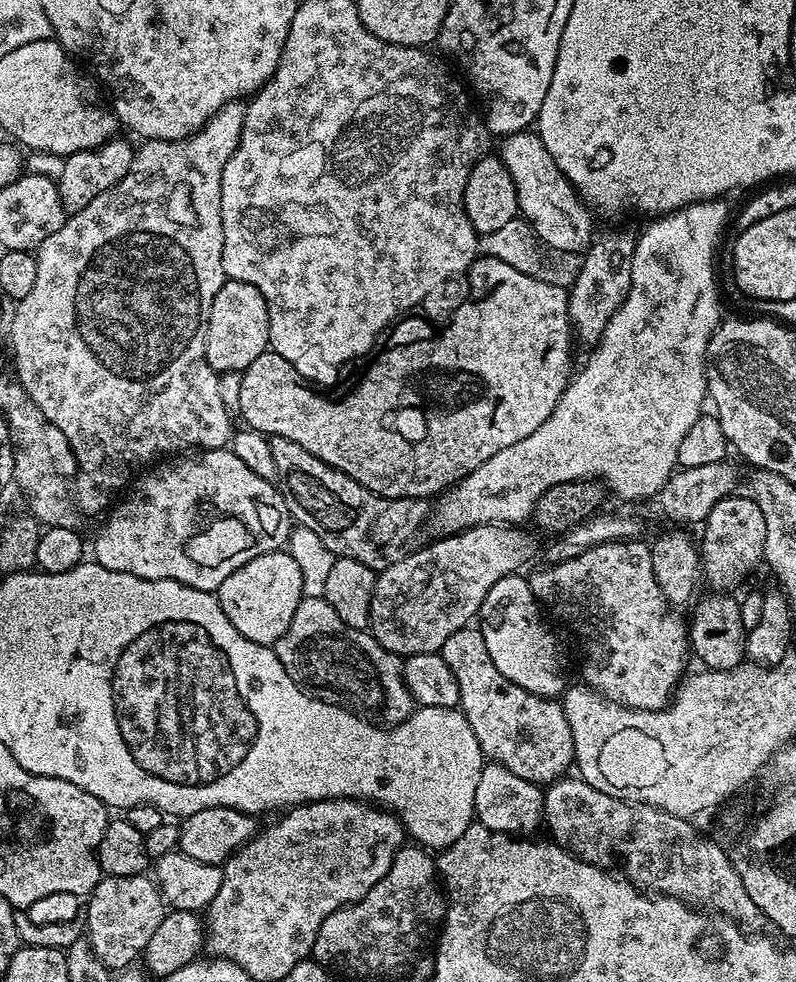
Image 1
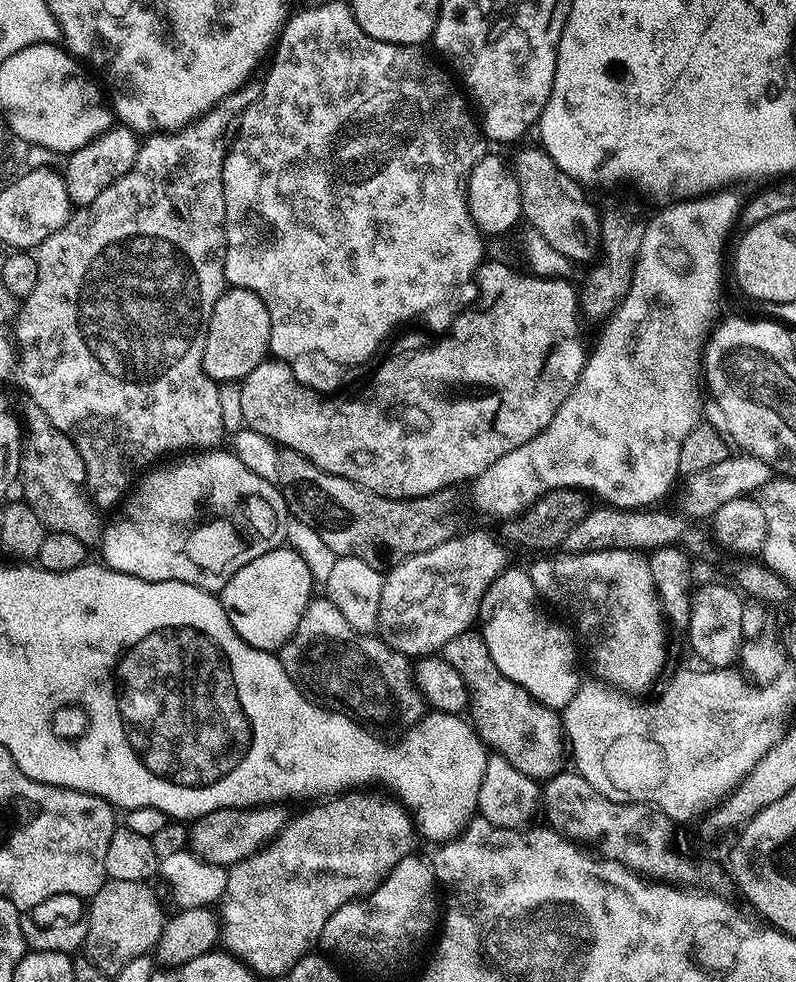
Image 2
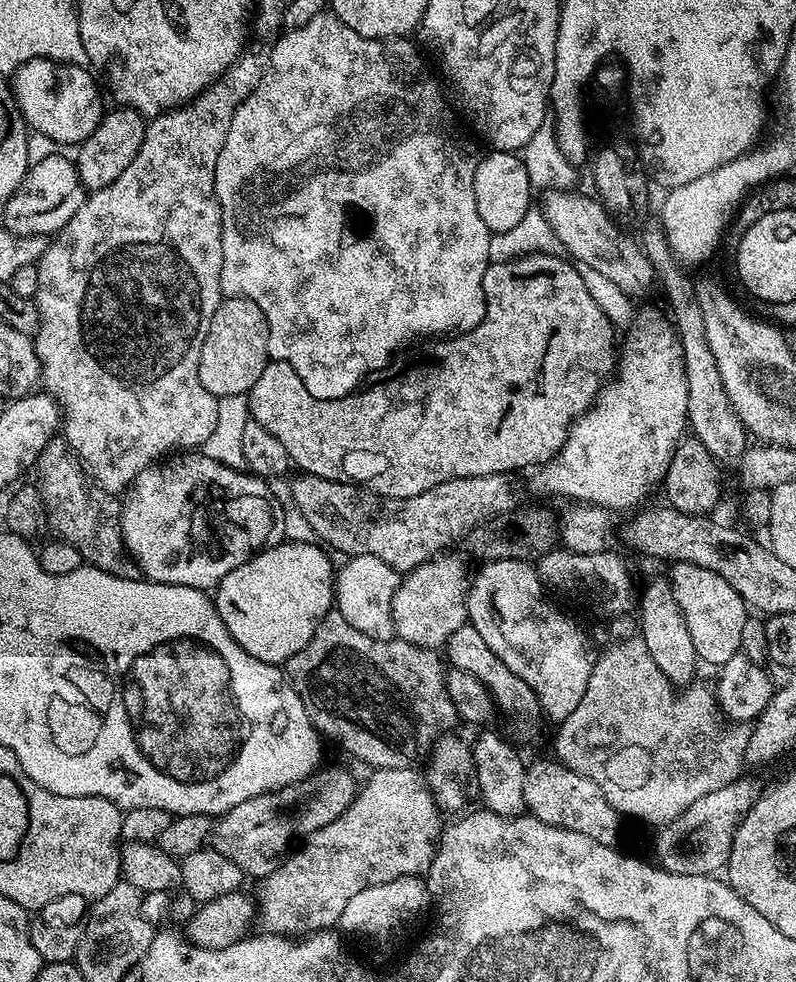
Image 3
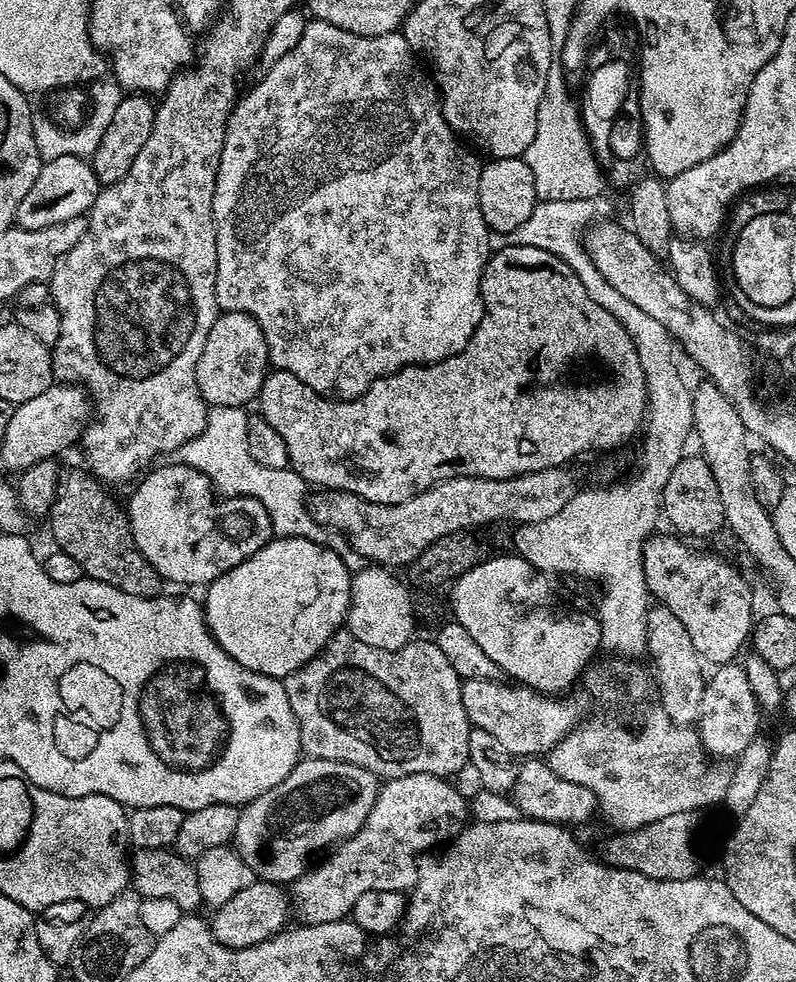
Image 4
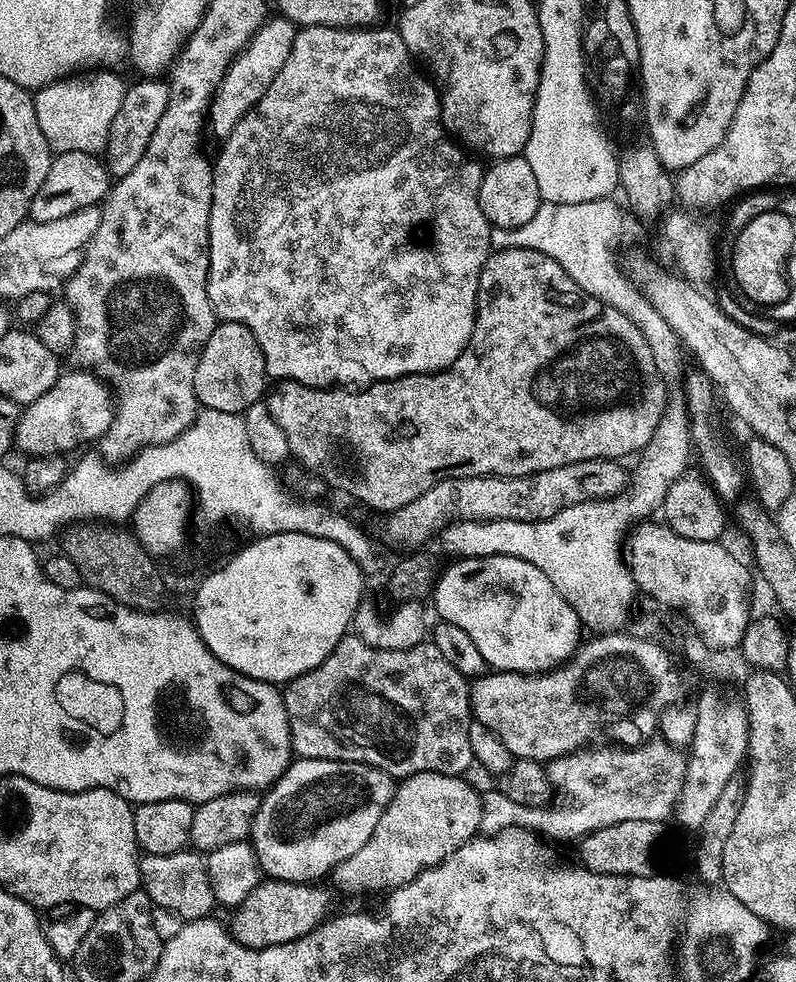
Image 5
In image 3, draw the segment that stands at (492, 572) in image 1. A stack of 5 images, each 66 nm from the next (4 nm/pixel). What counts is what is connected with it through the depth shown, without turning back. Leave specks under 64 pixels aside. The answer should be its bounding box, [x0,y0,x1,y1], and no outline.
[392,554,470,649]

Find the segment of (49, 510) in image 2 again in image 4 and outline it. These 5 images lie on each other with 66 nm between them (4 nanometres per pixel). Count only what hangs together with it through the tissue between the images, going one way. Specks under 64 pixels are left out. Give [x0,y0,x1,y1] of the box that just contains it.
[50,470,161,596]

